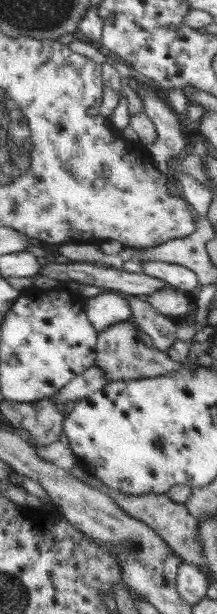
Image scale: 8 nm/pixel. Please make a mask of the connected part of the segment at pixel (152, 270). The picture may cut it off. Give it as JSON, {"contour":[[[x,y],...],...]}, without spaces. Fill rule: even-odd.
{"contour":[[[148,261],[148,263],[141,264],[141,266],[145,275],[167,281],[169,285],[184,293],[190,293],[199,285],[196,275],[191,269],[175,263]]]}

